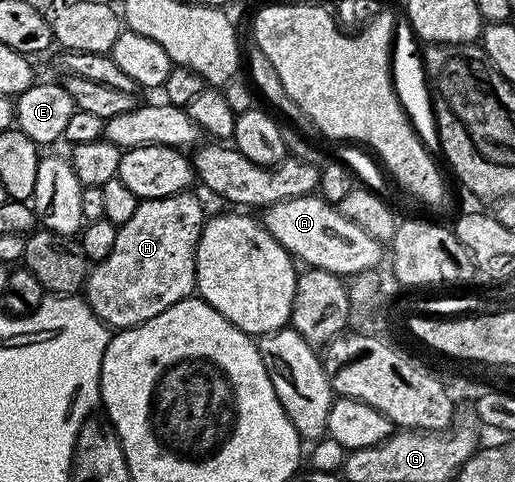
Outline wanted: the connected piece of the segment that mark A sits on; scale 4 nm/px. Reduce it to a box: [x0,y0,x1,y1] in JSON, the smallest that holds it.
[260,194,384,278]

